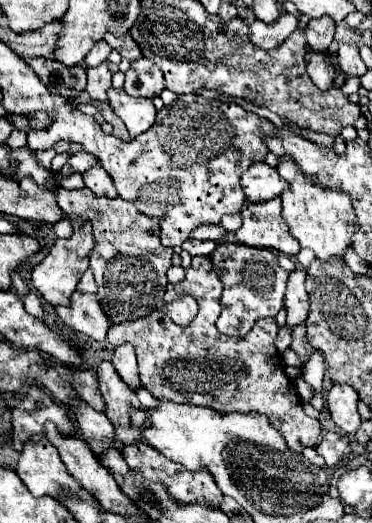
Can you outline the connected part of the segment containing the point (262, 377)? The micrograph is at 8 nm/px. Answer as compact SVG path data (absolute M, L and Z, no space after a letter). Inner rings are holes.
M193 257L193 265L191 265L191 269L187 269L185 281L177 283L177 285L169 283L167 291L165 291L167 303L171 303L173 299L179 299L183 295L191 295L197 301L199 313L197 313L193 325L189 325L187 329L181 329L163 311L155 311L149 317L143 317L139 321L125 321L121 325L113 325L107 333L107 339L113 345L121 345L121 343L135 345L141 383L153 397L169 399L169 401L177 401L177 403L187 401L193 405L211 407L221 413L235 413L235 411L237 413L251 413L251 411L255 411L255 413L269 417L271 425L283 433L289 449L303 451L305 447L315 447L321 439L321 425L317 419L305 415L303 403L299 401L295 385L285 375L283 359L281 359L279 351L275 349L275 337L279 333L277 321L273 317L259 319L247 337L227 337L227 335L219 333L215 327L215 319L219 317L219 309L221 309L221 305L219 305L221 291L223 291L223 283L219 281L219 275L215 273L215 269L211 265L211 257Z

